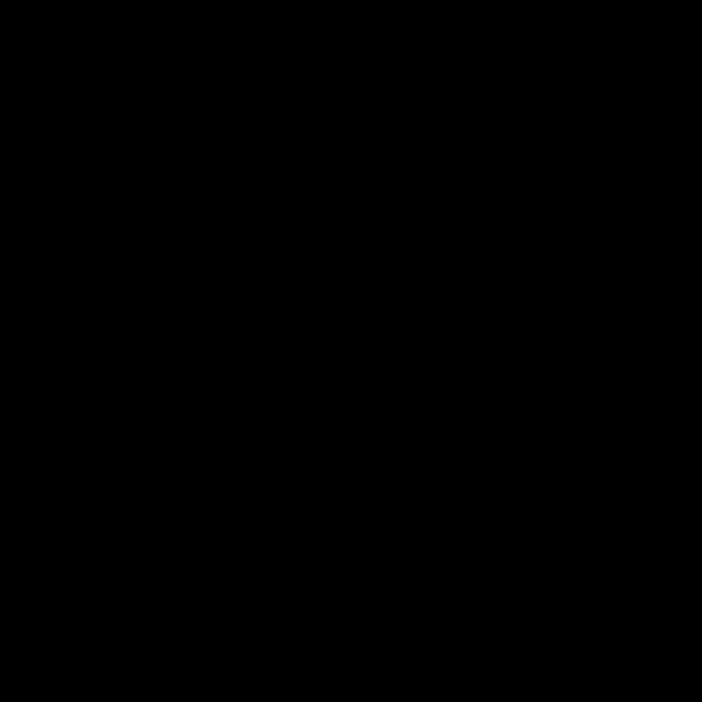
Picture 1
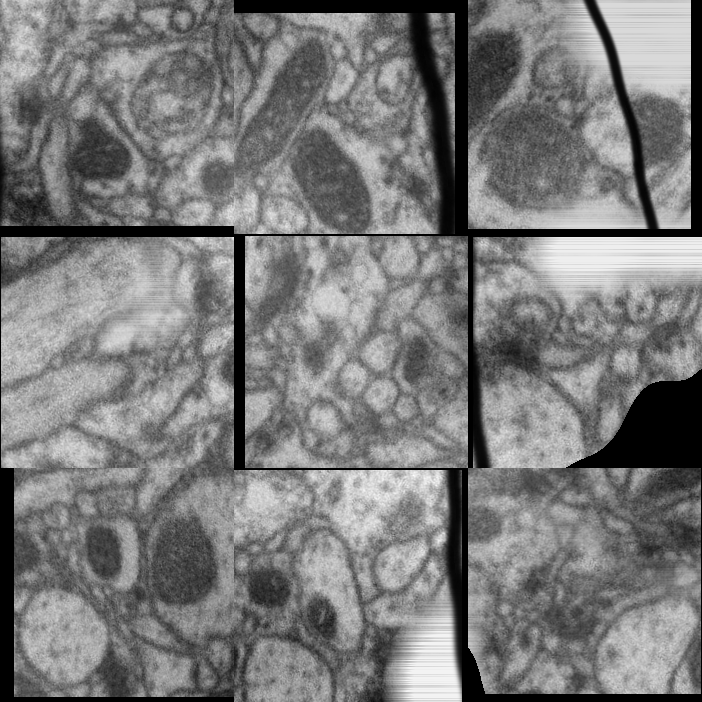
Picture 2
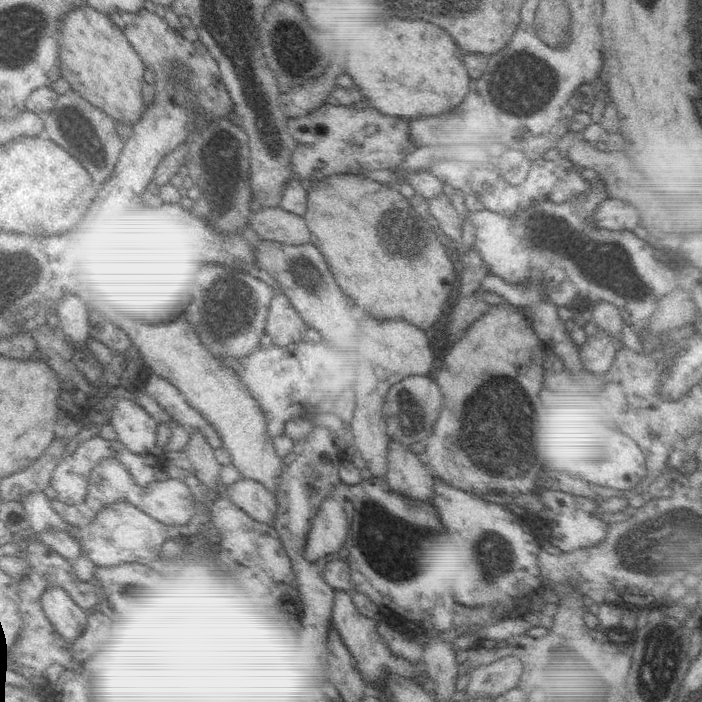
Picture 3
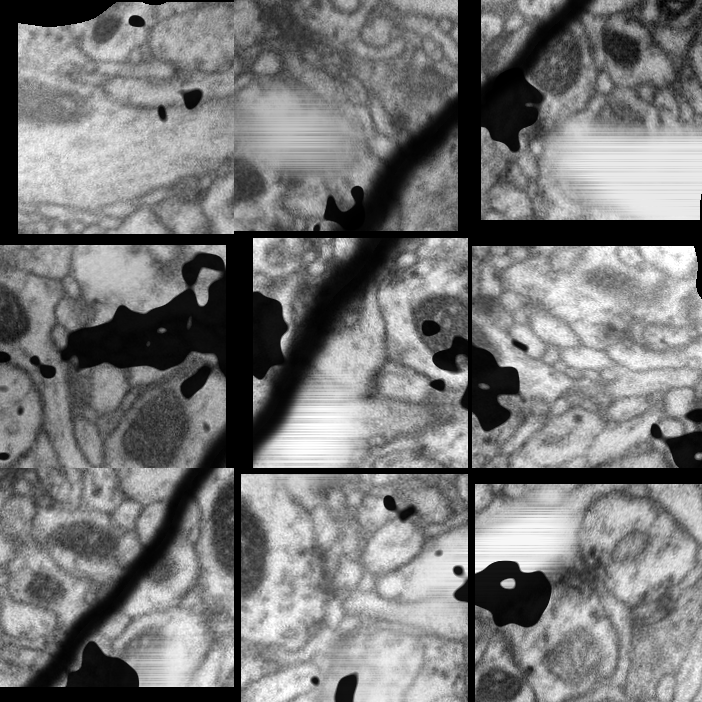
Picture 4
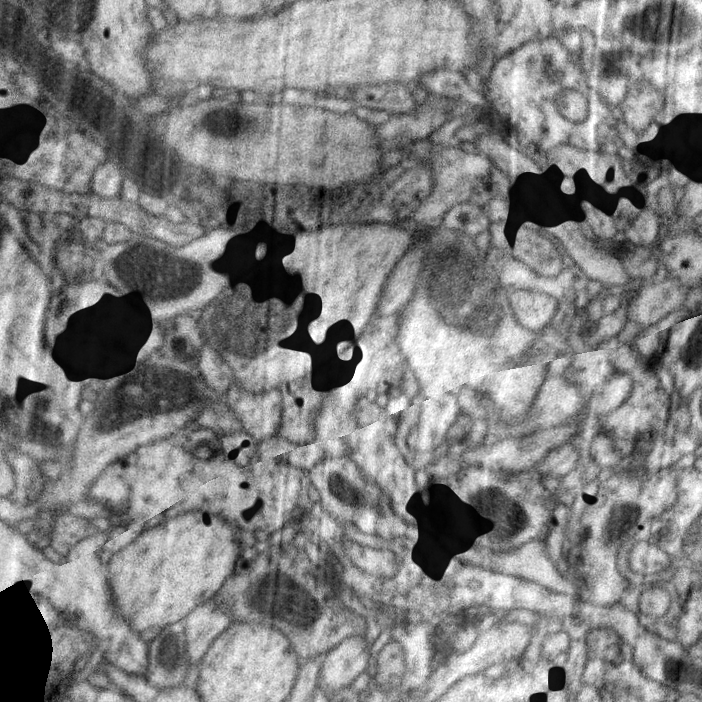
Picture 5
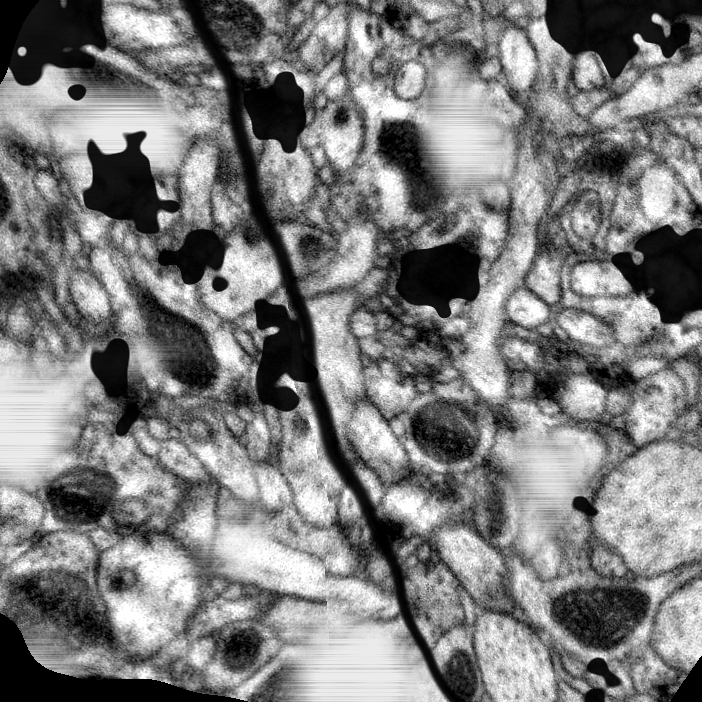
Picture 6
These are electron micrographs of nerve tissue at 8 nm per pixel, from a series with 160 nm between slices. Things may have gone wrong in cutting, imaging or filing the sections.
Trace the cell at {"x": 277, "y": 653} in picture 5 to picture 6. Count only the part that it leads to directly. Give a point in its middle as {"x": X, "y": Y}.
{"x": 517, "y": 673}

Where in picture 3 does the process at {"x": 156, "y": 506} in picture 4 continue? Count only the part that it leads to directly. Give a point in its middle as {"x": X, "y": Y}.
{"x": 277, "y": 224}

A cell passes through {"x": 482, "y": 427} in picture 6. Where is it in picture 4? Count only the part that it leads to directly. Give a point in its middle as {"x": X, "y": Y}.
{"x": 166, "y": 565}

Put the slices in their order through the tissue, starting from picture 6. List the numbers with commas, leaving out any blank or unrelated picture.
6, 3, 4, 2, 5

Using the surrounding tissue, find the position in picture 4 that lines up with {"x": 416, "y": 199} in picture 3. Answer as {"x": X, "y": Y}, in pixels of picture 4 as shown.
{"x": 111, "y": 416}

